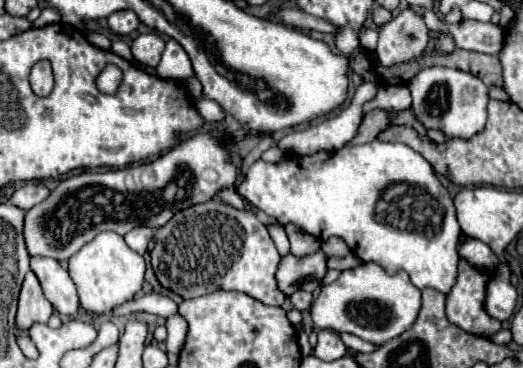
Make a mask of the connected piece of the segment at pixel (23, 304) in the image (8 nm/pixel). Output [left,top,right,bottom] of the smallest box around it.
[16,271,54,329]

